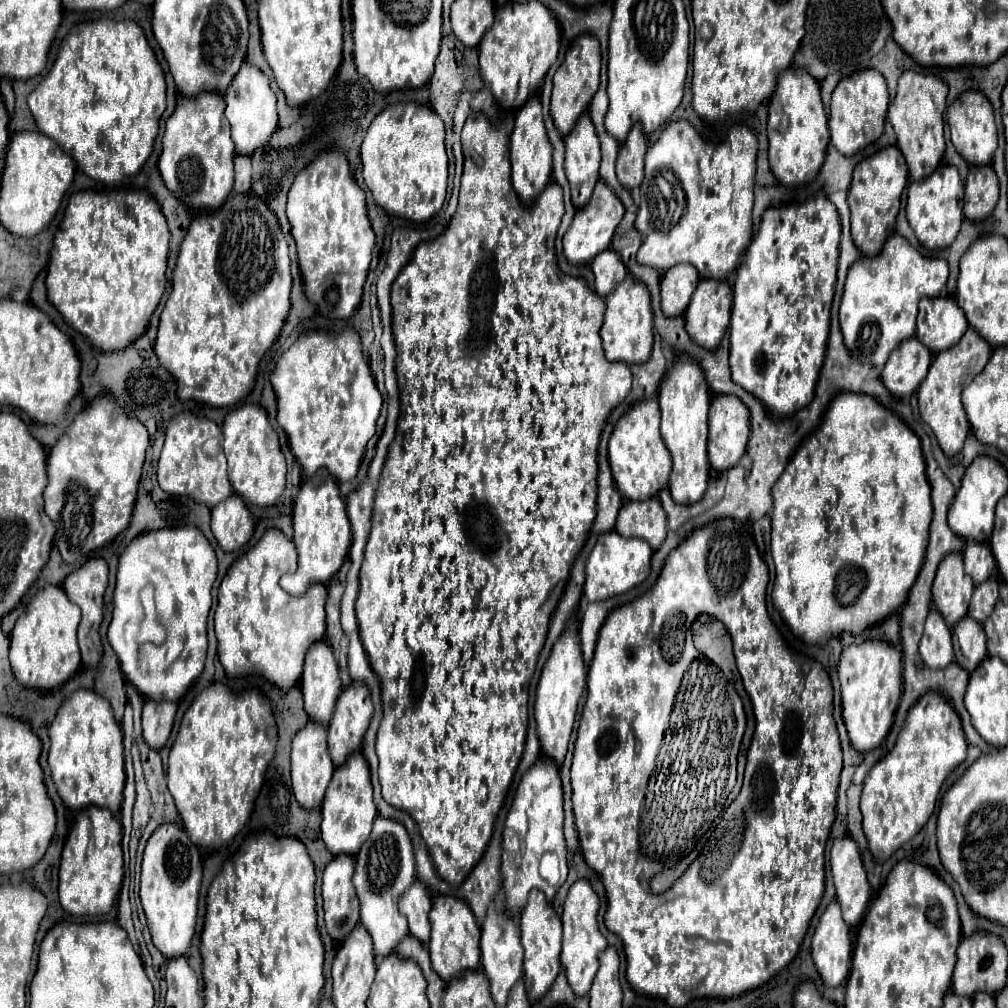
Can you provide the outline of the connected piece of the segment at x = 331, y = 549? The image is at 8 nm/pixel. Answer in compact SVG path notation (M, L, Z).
M318 470L318 474L302 482L298 496L294 498L292 524L298 550L298 570L292 576L284 576L280 586L290 594L304 594L312 582L326 584L340 570L352 542L346 504L340 498L338 484L326 470Z

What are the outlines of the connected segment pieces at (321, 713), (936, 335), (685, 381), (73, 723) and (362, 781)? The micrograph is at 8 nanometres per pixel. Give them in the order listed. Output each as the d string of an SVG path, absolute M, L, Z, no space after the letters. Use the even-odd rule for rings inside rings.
M324 640L314 642L308 648L304 672L302 672L302 694L304 710L316 722L324 726L330 722L336 698L342 692L342 682L338 676L338 662L334 650L326 646Z
M952 296L920 300L916 338L930 352L936 354L948 350L950 346L954 346L954 342L958 342L958 338L962 338L966 328L966 316Z
M676 358L672 368L664 374L660 388L658 388L658 402L662 410L662 424L660 434L664 444L672 454L672 474L670 474L670 494L678 504L694 504L702 498L708 486L708 456L706 456L706 434L708 434L708 408L710 408L710 390L706 386L706 378L702 378L702 370L698 370L698 362L690 362L690 358Z
M78 690L60 706L50 726L48 764L60 798L72 810L98 806L118 814L124 790L122 730L114 720L110 702L96 692Z
M356 750L354 754L350 754L350 758L336 768L324 802L322 802L322 826L320 826L320 834L322 840L326 844L326 848L338 856L338 854L350 854L356 856L362 842L368 838L370 830L372 830L372 822L378 816L374 798L372 798L374 790L370 784L370 768L366 766L366 758L362 758L362 752Z

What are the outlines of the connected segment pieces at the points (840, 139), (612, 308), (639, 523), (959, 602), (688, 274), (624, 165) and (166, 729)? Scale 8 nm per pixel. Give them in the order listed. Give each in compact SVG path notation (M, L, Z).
M874 68L854 72L852 76L840 80L832 92L832 102L830 102L830 136L834 148L844 156L852 156L864 146L878 140L878 136L884 130L888 102L890 98L888 98L886 80Z
M626 276L606 296L606 312L604 312L604 324L600 328L600 338L604 342L604 352L610 362L642 364L650 358L654 344L654 314L646 284L634 280L632 276Z
M656 498L646 502L626 502L618 512L616 530L618 534L646 538L650 548L658 550L666 538L666 514Z
M948 554L936 570L932 586L932 604L944 616L948 626L954 626L966 616L974 592L974 582L964 572L962 554Z
M674 266L662 276L662 310L666 316L682 316L698 286L694 266Z
M634 124L628 132L626 140L620 146L618 160L616 160L616 174L618 180L626 188L640 186L644 178L644 158L646 158L646 136L642 130L642 124Z
M146 700L142 708L142 734L150 748L158 750L166 744L176 716L176 702Z

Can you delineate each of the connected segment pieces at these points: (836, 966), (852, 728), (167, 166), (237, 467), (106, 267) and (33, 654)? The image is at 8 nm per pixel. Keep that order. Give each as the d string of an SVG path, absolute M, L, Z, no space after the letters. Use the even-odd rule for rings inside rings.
M830 902L812 936L812 960L826 986L840 986L850 970L852 942L838 902Z
M864 640L862 644L844 646L840 654L840 664L838 664L838 680L840 680L840 692L842 692L842 718L844 718L850 742L858 752L868 752L886 738L892 726L894 712L902 694L902 654L900 650L896 650L892 644L884 640Z
M206 92L206 94L200 94L198 98L180 98L174 114L166 120L158 170L166 188L190 208L216 210L224 204L226 196L232 190L232 184L234 184L232 160L236 152L234 152L234 142L230 138L230 124L226 122L226 116L224 116L224 108L226 108L224 98L218 92Z
M246 404L232 410L222 424L224 454L228 460L228 478L238 496L258 506L278 502L286 484L286 462L280 452L278 434L268 422L268 412L260 404Z
M84 190L72 194L64 218L56 230L48 262L48 300L76 332L86 336L98 350L124 350L140 338L166 290L166 260L170 232L156 198L146 190Z
M48 584L38 590L10 634L10 664L18 682L26 688L40 690L52 690L64 684L80 668L80 650L76 642L78 624L80 610L66 598L60 586Z

